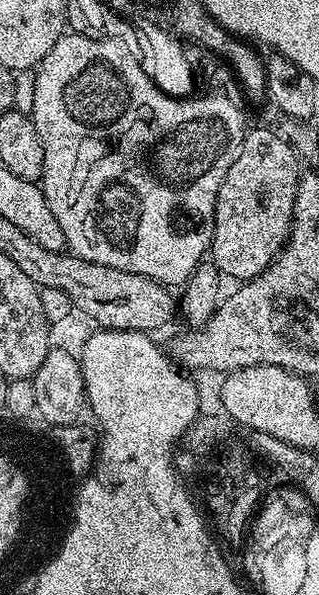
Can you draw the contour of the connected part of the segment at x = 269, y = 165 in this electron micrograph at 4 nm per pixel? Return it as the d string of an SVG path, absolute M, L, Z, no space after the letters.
M268 128L245 131L238 158L234 158L234 166L226 170L226 178L222 178L222 186L218 186L218 202L214 210L210 260L225 277L233 276L236 282L247 282L262 274L262 270L266 270L276 260L292 229L294 202L301 175L302 161L291 144L281 138L279 131L272 129L271 132Z

